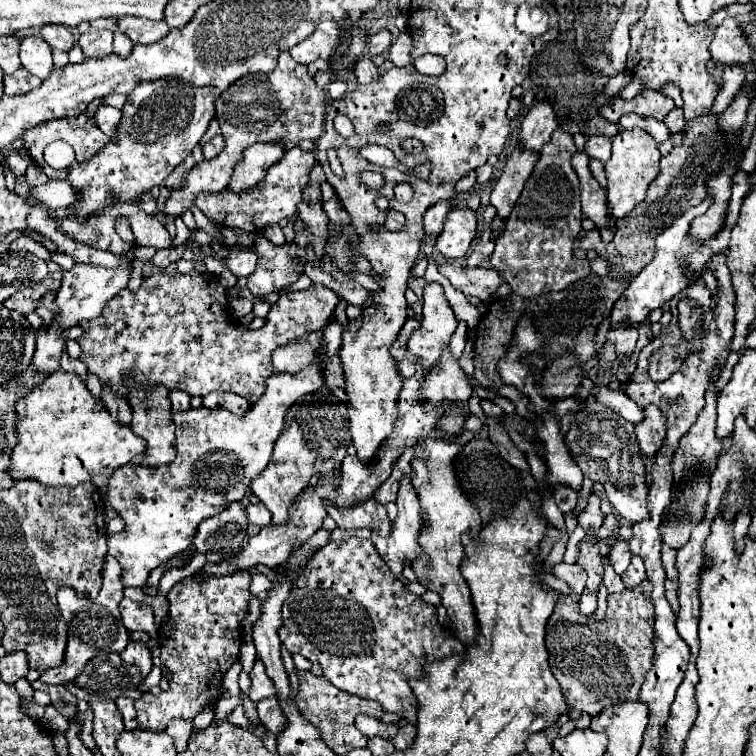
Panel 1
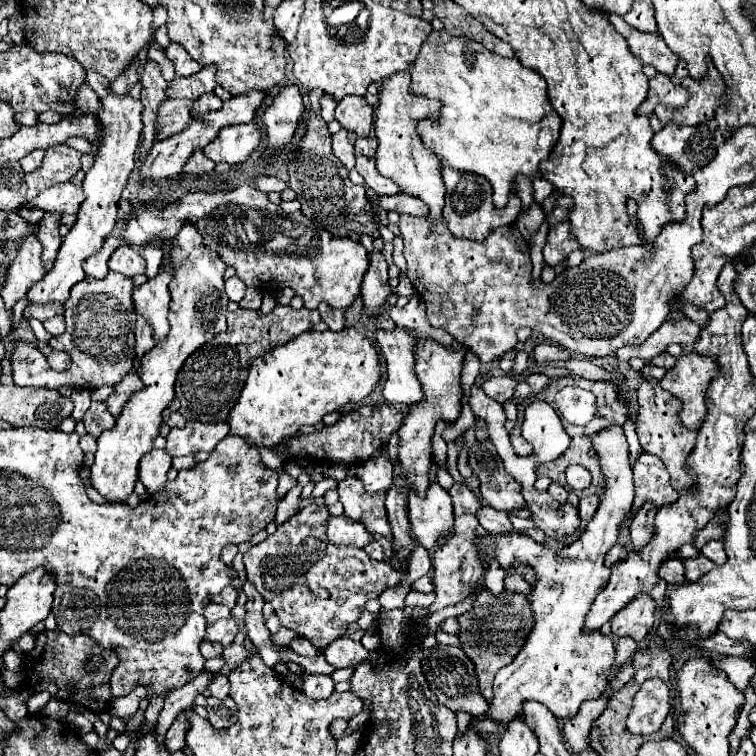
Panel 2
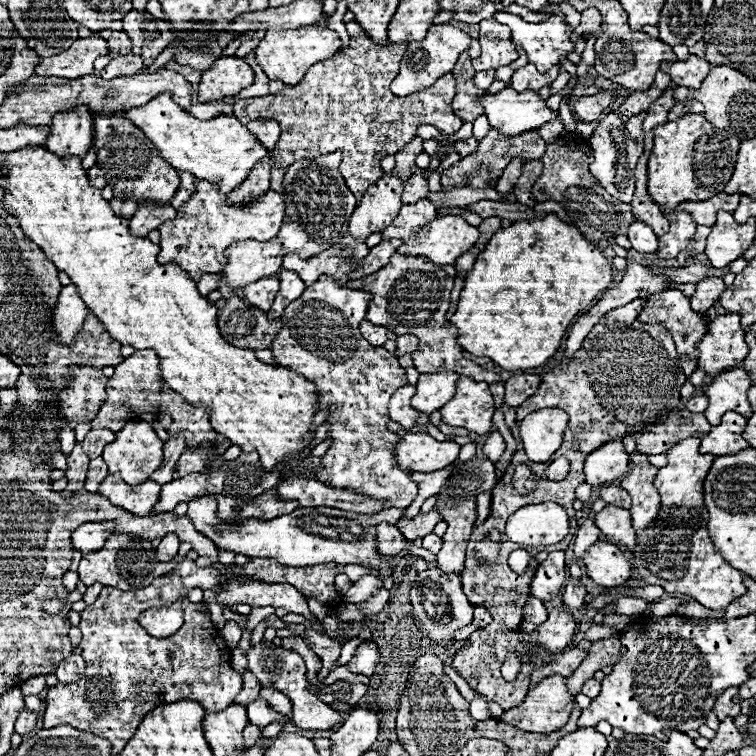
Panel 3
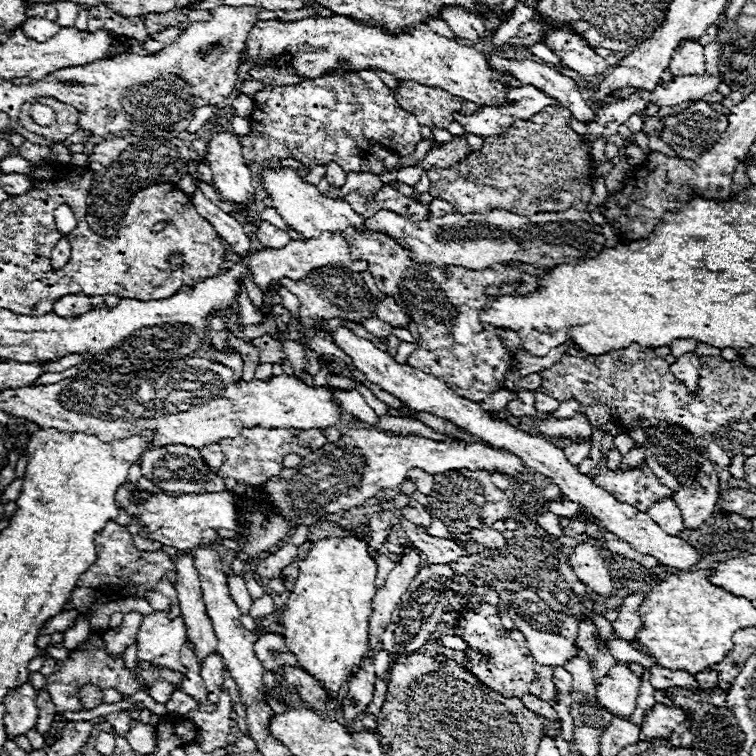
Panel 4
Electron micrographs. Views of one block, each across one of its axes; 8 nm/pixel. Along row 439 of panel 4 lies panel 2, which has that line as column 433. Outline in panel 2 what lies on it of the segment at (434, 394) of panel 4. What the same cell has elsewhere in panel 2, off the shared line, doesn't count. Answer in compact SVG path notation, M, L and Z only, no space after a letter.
M432 482L428 484L426 496L416 496L416 492L412 492L408 500L414 534L424 548L432 550L452 530L452 498L448 490Z

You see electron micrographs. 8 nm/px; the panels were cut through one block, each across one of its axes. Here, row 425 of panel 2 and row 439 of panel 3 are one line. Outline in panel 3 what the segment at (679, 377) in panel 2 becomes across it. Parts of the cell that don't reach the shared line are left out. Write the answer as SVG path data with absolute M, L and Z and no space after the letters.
M684 438L666 452L668 464L662 466L654 478L654 486L662 496L662 510L656 522L636 536L632 564L648 584L658 584L666 592L686 594L710 610L724 610L732 600L744 596L746 586L742 582L742 572L724 562L708 536L708 512L702 502L702 482L714 456L700 454L698 446L700 438Z

